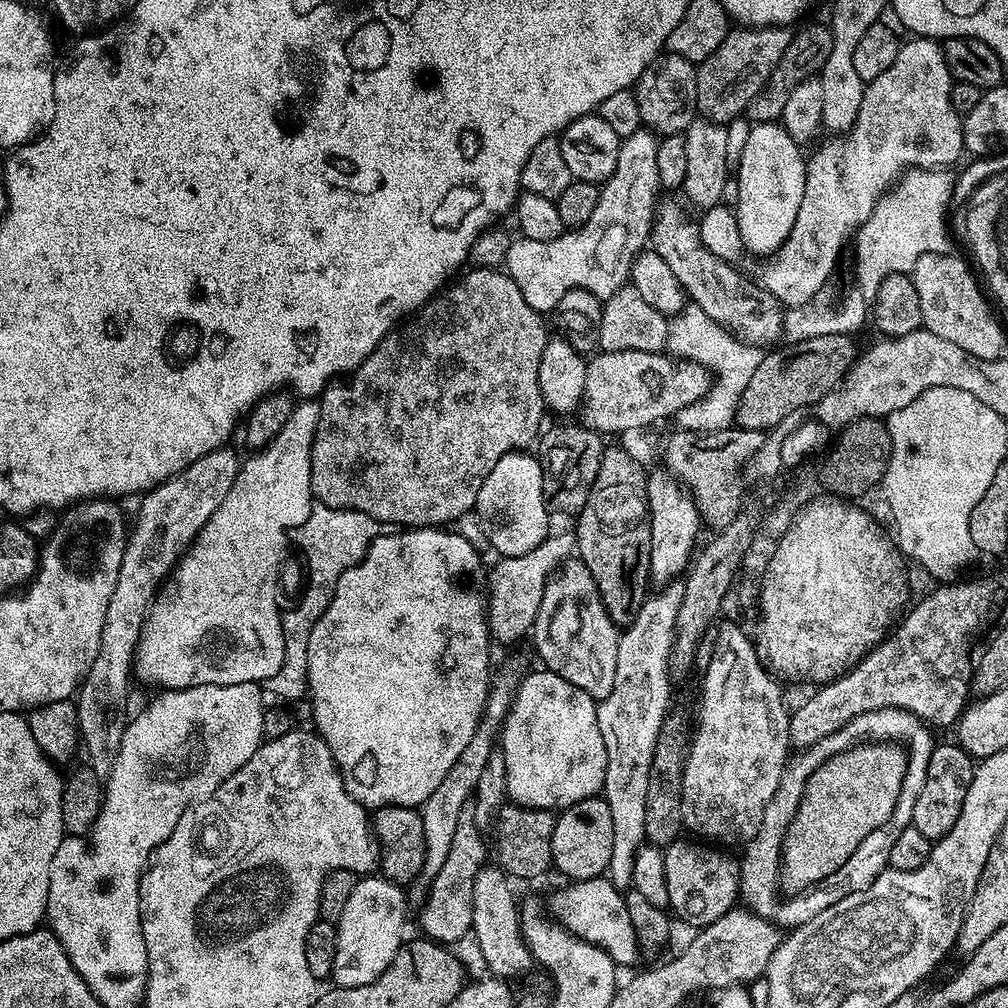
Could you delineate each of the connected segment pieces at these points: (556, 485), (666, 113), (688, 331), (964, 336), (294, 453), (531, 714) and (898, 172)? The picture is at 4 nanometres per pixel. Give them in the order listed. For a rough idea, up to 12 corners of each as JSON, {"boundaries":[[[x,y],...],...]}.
{"boundaries":[[[580,422],[538,440],[544,503],[578,514],[606,444]],[[664,54],[634,85],[640,123],[660,136],[698,116],[697,65]],[[689,303],[668,326],[667,351],[714,374],[711,391],[676,417],[683,431],[735,421],[758,369],[745,344]],[[952,252],[911,270],[923,327],[978,358],[1005,355],[1004,332]],[[319,403],[253,451],[134,653],[160,690],[285,660],[272,579],[312,512]],[[521,679],[498,741],[507,799],[563,810],[597,795],[597,701]],[[908,38],[849,132],[807,157],[794,230],[760,272],[785,309],[910,168],[964,152],[952,71]]]}

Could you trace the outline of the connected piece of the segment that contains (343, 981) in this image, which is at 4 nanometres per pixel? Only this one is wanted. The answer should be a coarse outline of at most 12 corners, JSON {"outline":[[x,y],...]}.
{"outline":[[368,874],[336,925],[331,983],[374,982],[405,943],[405,889]]}

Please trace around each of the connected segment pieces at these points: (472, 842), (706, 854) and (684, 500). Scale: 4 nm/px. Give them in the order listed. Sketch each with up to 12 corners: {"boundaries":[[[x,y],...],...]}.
{"boundaries":[[[464,808],[420,912],[425,937],[455,945],[472,930],[474,878],[490,848]],[[681,838],[663,849],[673,913],[706,925],[740,895],[727,851]],[[667,468],[647,473],[651,583],[689,567],[700,505]]]}

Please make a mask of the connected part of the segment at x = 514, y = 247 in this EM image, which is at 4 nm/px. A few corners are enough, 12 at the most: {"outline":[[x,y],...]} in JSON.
{"outline":[[648,130],[581,228],[517,238],[503,267],[536,312],[629,283],[662,192]]}

